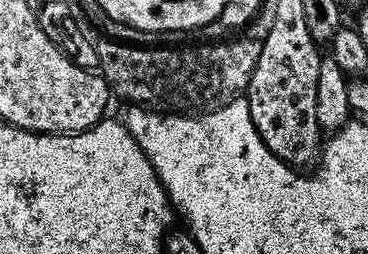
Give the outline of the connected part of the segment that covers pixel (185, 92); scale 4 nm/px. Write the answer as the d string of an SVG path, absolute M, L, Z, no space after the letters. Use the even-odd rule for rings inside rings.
M99 37L96 46L100 52L97 70L109 83L113 94L127 99L127 104L163 113L205 113L239 98L250 83L262 48L261 42L245 37L231 43L206 43L194 48L175 49L163 45L153 51L137 45L123 46L113 39ZM149 55L154 55L154 59L149 59Z

